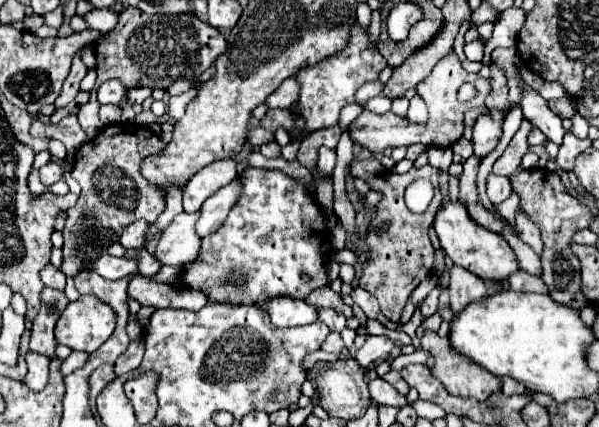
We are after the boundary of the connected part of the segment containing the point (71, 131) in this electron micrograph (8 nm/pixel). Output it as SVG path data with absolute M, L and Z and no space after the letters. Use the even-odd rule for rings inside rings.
M67 116L59 124L43 124L41 120L35 120L29 132L35 138L61 138L69 156L75 154L73 148L79 148L89 140L85 130L77 122L77 116Z

